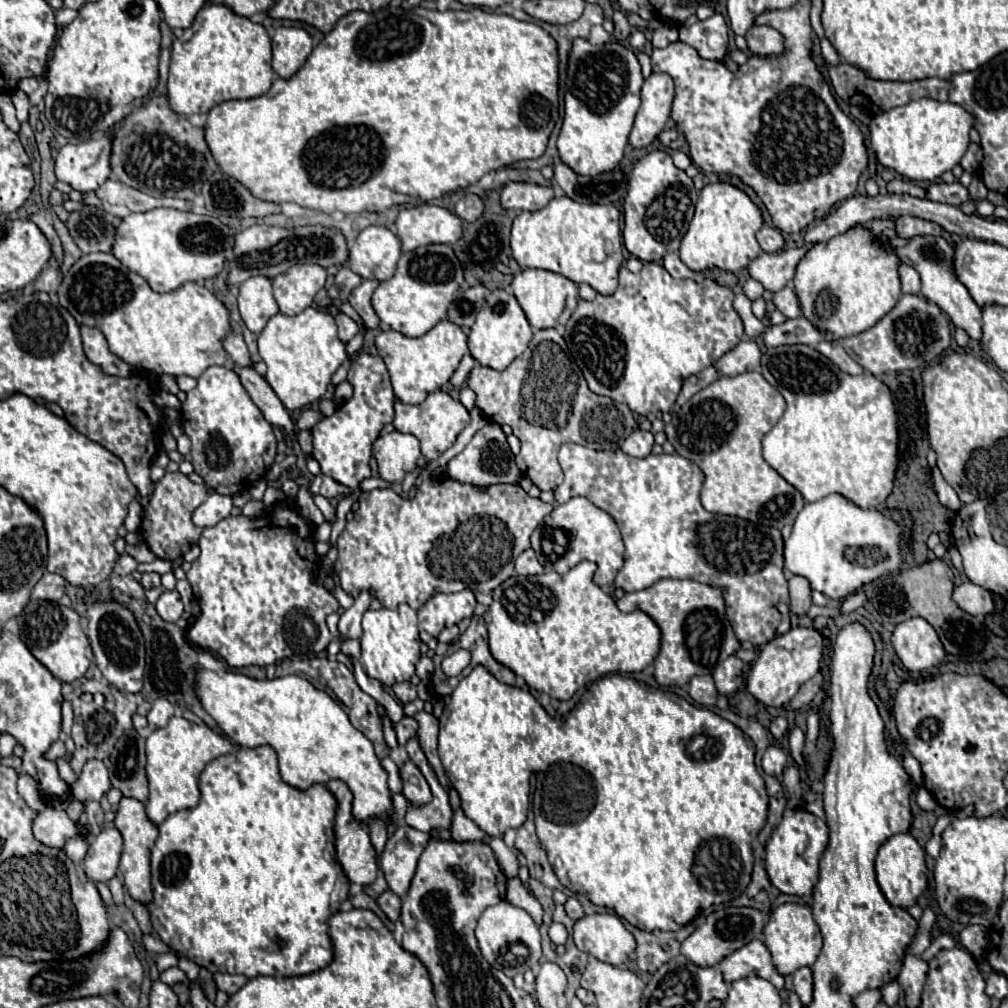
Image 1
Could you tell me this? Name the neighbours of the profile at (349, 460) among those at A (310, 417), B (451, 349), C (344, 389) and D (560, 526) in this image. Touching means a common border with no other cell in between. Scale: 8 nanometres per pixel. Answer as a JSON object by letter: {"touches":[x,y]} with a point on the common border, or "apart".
{"A":{"touches":[316,422]},"B":{"touches":[388,375]},"C":{"touches":[351,393]},"D":"apart"}

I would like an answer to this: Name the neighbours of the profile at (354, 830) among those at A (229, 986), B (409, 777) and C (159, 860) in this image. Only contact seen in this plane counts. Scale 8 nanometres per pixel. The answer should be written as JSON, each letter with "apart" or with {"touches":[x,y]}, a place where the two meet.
{"A":"apart","B":"apart","C":{"touches":[334,833]}}

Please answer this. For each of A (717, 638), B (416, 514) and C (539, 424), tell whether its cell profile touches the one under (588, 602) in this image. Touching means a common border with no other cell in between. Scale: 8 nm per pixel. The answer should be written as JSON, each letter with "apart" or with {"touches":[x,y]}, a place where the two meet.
{"A":{"touches":[651,618]},"B":{"touches":[501,583]},"C":"apart"}

